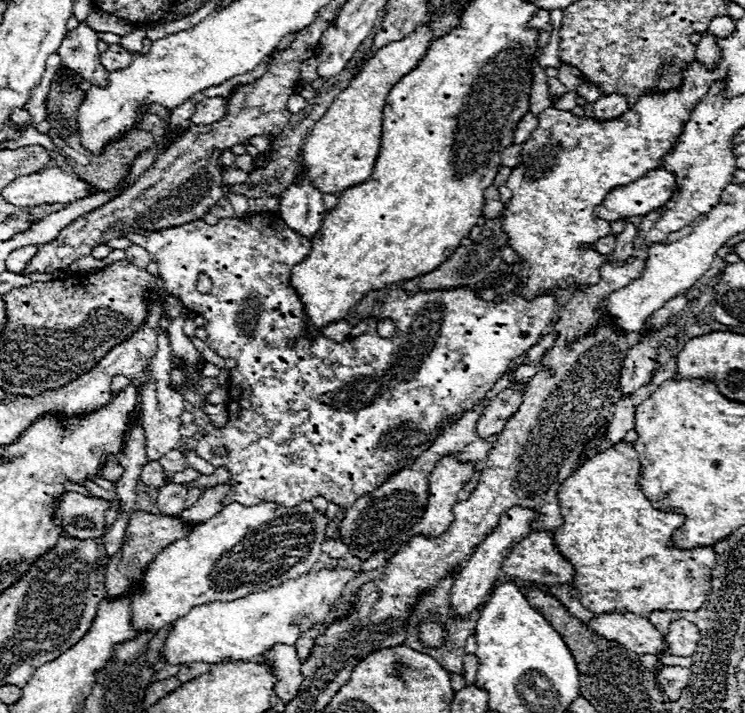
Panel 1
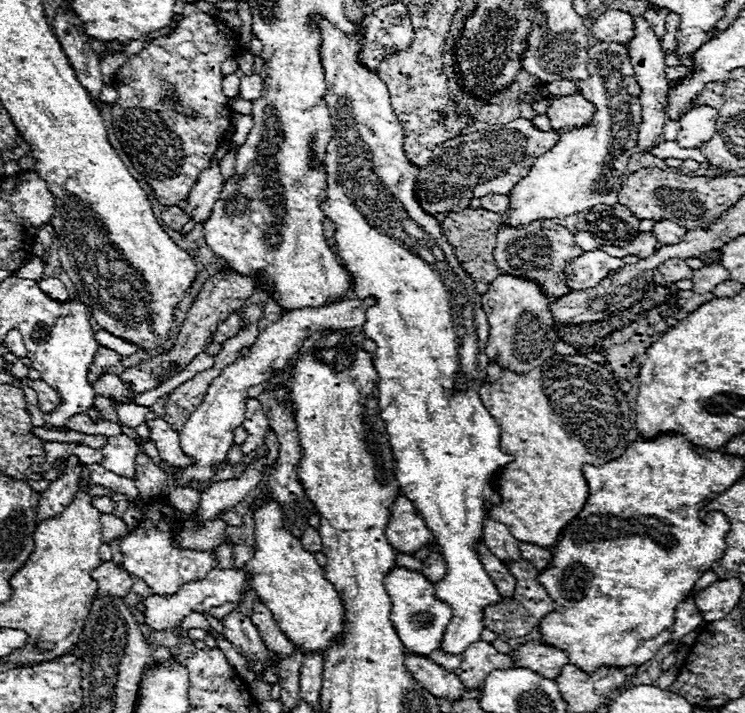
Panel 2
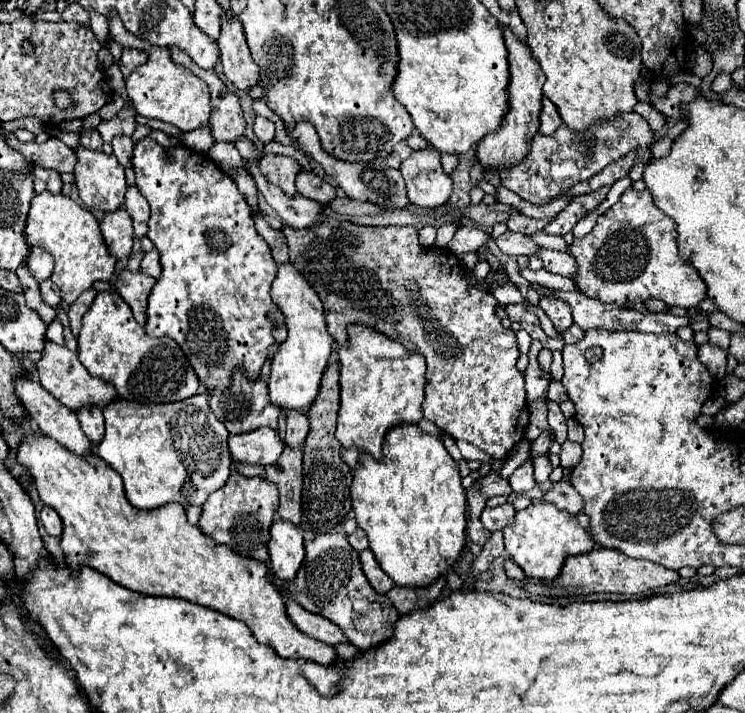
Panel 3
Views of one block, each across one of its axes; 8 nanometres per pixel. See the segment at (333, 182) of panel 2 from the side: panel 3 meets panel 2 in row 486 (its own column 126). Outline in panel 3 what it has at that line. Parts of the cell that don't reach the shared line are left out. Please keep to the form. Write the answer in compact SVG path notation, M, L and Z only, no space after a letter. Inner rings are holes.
M204 394L182 402L140 406L114 400L104 408L106 434L98 444L98 456L124 480L126 498L140 510L154 510L168 502L202 506L214 490L222 488L232 470L228 430L216 420Z

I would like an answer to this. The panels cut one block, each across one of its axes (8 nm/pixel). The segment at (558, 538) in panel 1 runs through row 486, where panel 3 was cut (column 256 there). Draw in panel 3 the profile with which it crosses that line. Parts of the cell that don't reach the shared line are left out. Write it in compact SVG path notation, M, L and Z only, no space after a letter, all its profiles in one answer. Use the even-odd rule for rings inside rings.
M26 436L18 448L18 460L32 474L42 502L50 504L60 514L64 522L62 550L74 570L78 570L80 564L86 564L112 578L116 584L134 592L146 596L170 596L190 600L192 604L200 604L218 610L230 618L242 620L252 630L254 638L274 648L280 658L306 658L322 666L330 666L340 660L334 646L310 638L298 632L296 626L292 626L282 596L268 580L268 568L262 562L240 556L226 546L214 546L214 542L210 542L210 538L206 538L198 526L192 526L186 520L186 510L182 504L174 502L156 510L138 510L130 506L124 496L122 478L110 466L106 466L102 458L78 458L48 436Z

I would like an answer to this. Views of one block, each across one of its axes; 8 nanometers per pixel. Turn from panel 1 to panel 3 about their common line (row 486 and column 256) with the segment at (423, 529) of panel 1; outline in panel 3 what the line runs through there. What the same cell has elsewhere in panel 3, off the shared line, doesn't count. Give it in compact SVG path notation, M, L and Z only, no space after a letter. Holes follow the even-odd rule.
M256 428L246 434L230 436L228 446L234 460L262 466L274 464L284 450L284 442L272 428Z

